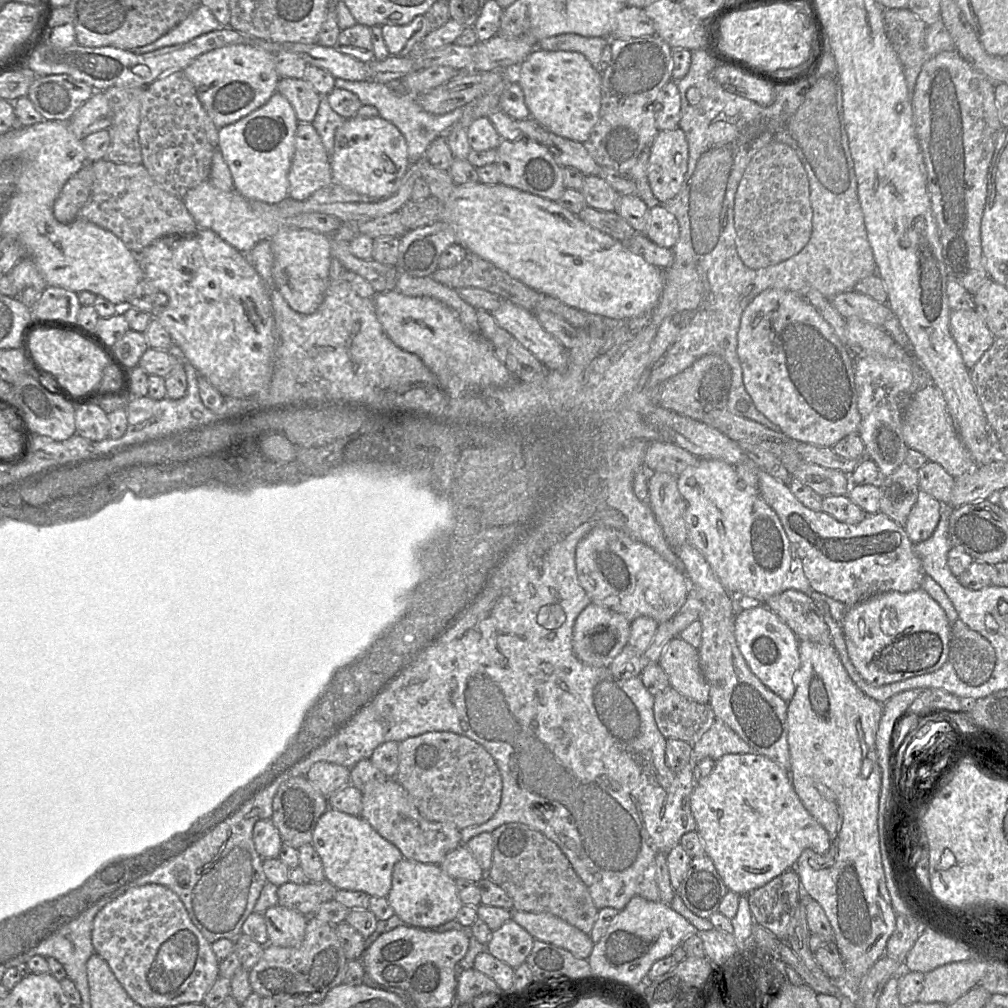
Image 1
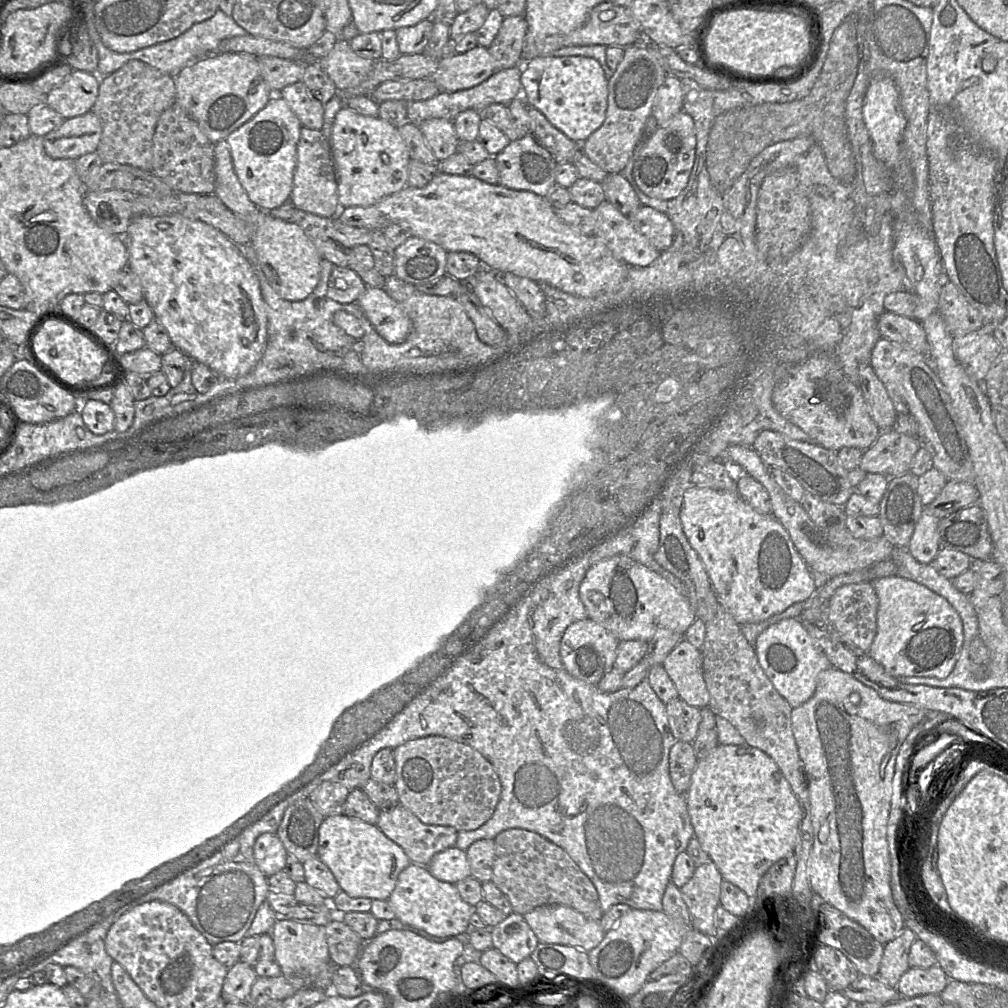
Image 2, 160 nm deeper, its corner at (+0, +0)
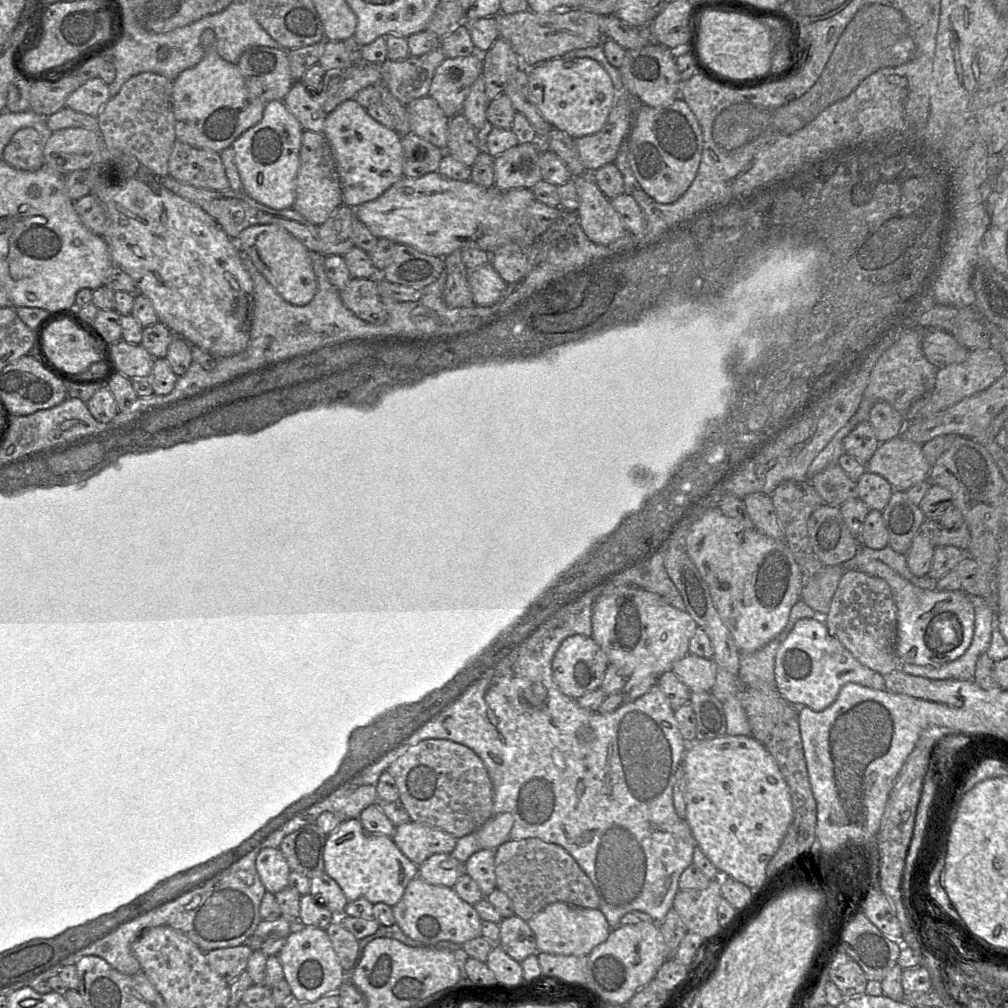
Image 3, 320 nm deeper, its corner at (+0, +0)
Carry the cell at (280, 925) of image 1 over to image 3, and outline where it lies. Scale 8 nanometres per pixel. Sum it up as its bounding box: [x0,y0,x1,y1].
[278,925,347,1002]

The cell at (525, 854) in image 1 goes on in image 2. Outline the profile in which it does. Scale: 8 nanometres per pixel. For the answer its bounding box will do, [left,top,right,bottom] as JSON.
[491,828,602,920]

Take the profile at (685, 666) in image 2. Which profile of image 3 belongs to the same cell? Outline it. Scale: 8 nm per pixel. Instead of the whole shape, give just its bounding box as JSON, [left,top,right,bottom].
[671,653,717,692]

